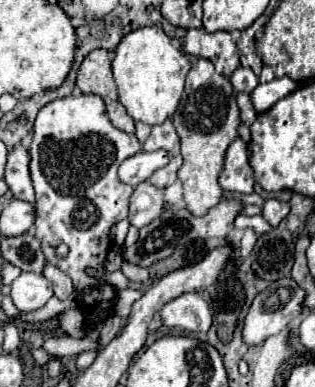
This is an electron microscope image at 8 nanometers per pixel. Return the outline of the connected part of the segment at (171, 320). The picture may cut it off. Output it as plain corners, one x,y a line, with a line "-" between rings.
186,292
160,310
162,324
168,328
182,328
186,332
208,332
212,314
206,300
198,292

